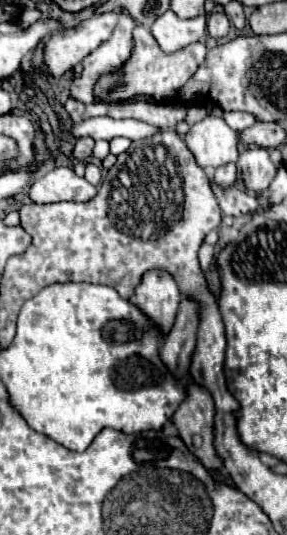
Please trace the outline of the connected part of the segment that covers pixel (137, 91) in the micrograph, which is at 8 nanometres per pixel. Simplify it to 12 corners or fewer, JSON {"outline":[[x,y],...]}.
{"outline":[[133,29],[131,57],[95,83],[95,103],[139,95],[171,103],[203,65],[193,43],[173,55]]}

